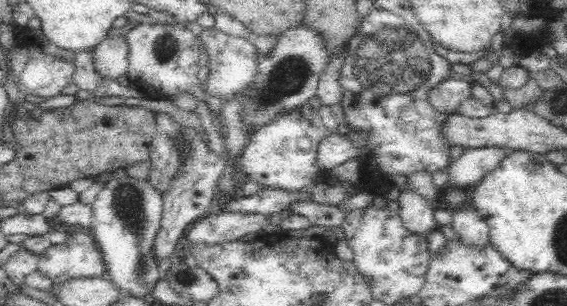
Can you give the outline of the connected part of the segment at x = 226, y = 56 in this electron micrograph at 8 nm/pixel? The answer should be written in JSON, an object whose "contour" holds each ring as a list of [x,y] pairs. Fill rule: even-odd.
{"contour":[[[204,28],[200,36],[200,41],[208,55],[208,66],[210,75],[206,80],[204,90],[212,97],[234,96],[236,92],[241,91],[247,84],[251,83],[255,75],[255,46],[252,40],[244,40],[234,37],[216,28]]]}

